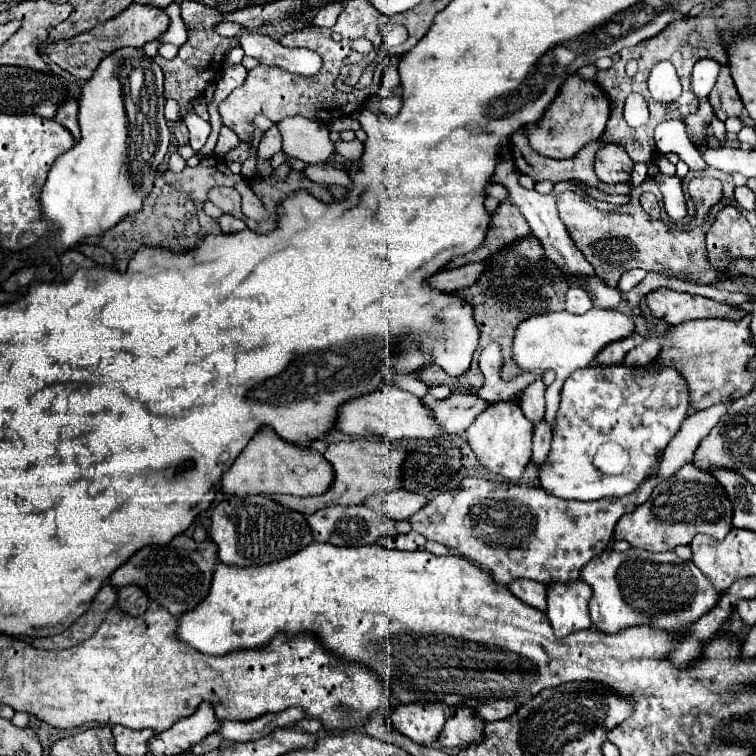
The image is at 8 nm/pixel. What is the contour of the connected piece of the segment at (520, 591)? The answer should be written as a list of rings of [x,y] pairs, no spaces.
[[[521,579],[521,581],[513,581],[513,585],[509,585],[509,589],[521,601],[545,611],[545,585],[541,585],[537,581]]]

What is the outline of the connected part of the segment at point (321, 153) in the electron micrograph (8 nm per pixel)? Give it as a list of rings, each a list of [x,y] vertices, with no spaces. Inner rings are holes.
[[[298,116],[285,118],[277,126],[283,135],[283,153],[293,159],[299,159],[305,163],[327,163],[327,159],[335,153],[333,143],[329,141],[329,129],[323,123]]]

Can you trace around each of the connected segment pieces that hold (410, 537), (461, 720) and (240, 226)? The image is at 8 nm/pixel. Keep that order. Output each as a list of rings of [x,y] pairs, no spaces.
[[[409,531],[405,535],[397,535],[397,537],[381,537],[377,543],[391,547],[391,549],[401,549],[401,551],[425,549],[425,537],[421,537],[417,531]]]
[[[459,707],[453,717],[445,723],[445,729],[441,731],[439,745],[443,747],[459,747],[477,743],[483,737],[485,721],[481,721],[475,715],[475,709],[471,707]]]
[[[221,215],[219,217],[219,225],[221,225],[223,233],[239,233],[239,231],[247,229],[245,223],[241,219],[235,219],[233,215]]]

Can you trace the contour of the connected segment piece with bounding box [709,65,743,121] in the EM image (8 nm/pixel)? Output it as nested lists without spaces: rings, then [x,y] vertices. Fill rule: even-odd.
[[[723,65],[721,67],[721,73],[717,77],[717,83],[709,95],[709,103],[715,111],[715,115],[725,121],[729,117],[739,117],[741,111],[743,111],[743,105],[741,105],[741,99],[739,99],[739,93],[735,89],[735,83],[729,75],[729,69]]]

